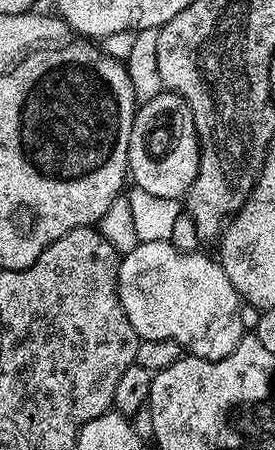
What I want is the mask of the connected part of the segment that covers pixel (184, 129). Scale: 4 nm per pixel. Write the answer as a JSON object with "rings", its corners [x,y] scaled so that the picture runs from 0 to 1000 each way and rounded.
{"rings":[[[582,202],[556,220],[516,227],[491,244],[484,291],[469,300],[462,382],[487,418],[542,424],[542,433],[585,433],[585,442],[662,440],[687,424],[702,398],[716,398],[720,369],[724,302],[687,229],[673,229],[665,216],[618,202]]]}

